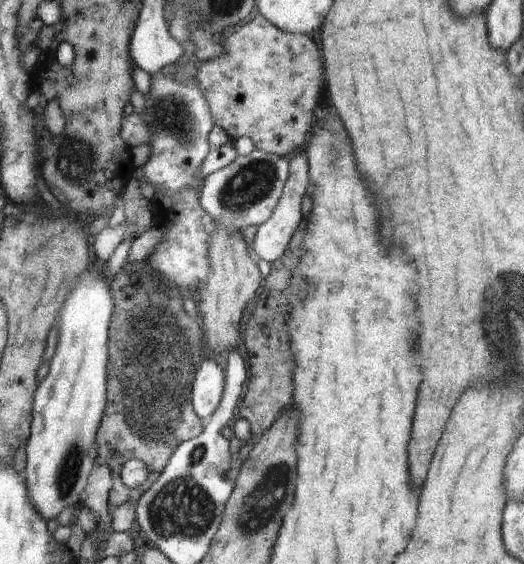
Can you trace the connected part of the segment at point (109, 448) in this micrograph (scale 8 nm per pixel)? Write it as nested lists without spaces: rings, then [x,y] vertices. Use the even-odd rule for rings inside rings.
[[[125,264],[111,284],[113,300],[117,300],[117,312],[113,312],[109,326],[107,396],[111,408],[105,408],[105,420],[97,434],[99,456],[95,458],[97,464],[107,465],[111,470],[113,488],[109,492],[108,508],[129,502],[136,504],[139,496],[161,476],[177,446],[203,432],[201,418],[190,401],[190,387],[198,365],[206,357],[206,350],[203,350],[205,332],[193,318],[189,318],[198,316],[195,303],[184,298],[181,308],[175,308],[175,296],[153,292],[153,288],[159,286],[155,278],[149,280],[147,276],[145,280],[145,276],[133,276],[135,268]],[[151,356],[157,356],[157,360],[151,360]],[[129,459],[142,460],[149,472],[147,480],[137,488],[127,488],[121,478],[123,465]]]

